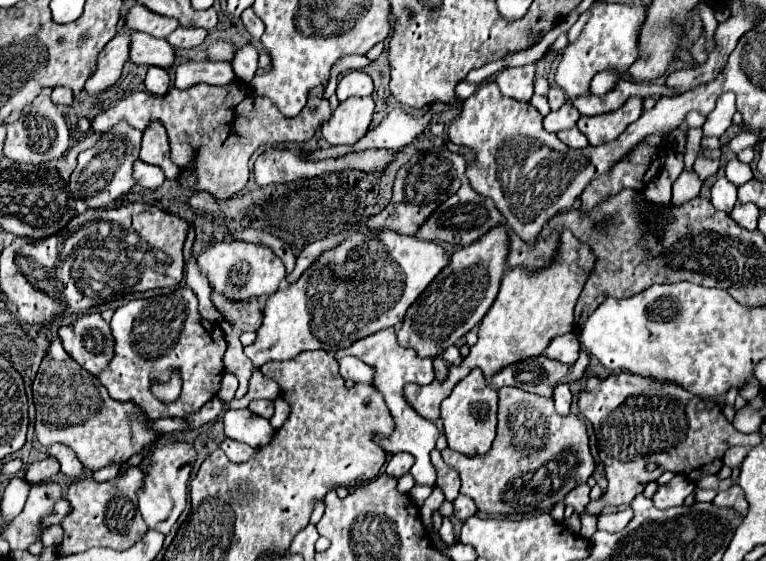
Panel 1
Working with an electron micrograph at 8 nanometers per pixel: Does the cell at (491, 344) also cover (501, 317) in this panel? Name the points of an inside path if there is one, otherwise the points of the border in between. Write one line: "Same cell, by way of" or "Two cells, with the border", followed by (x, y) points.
Same cell, by way of (497, 344)

